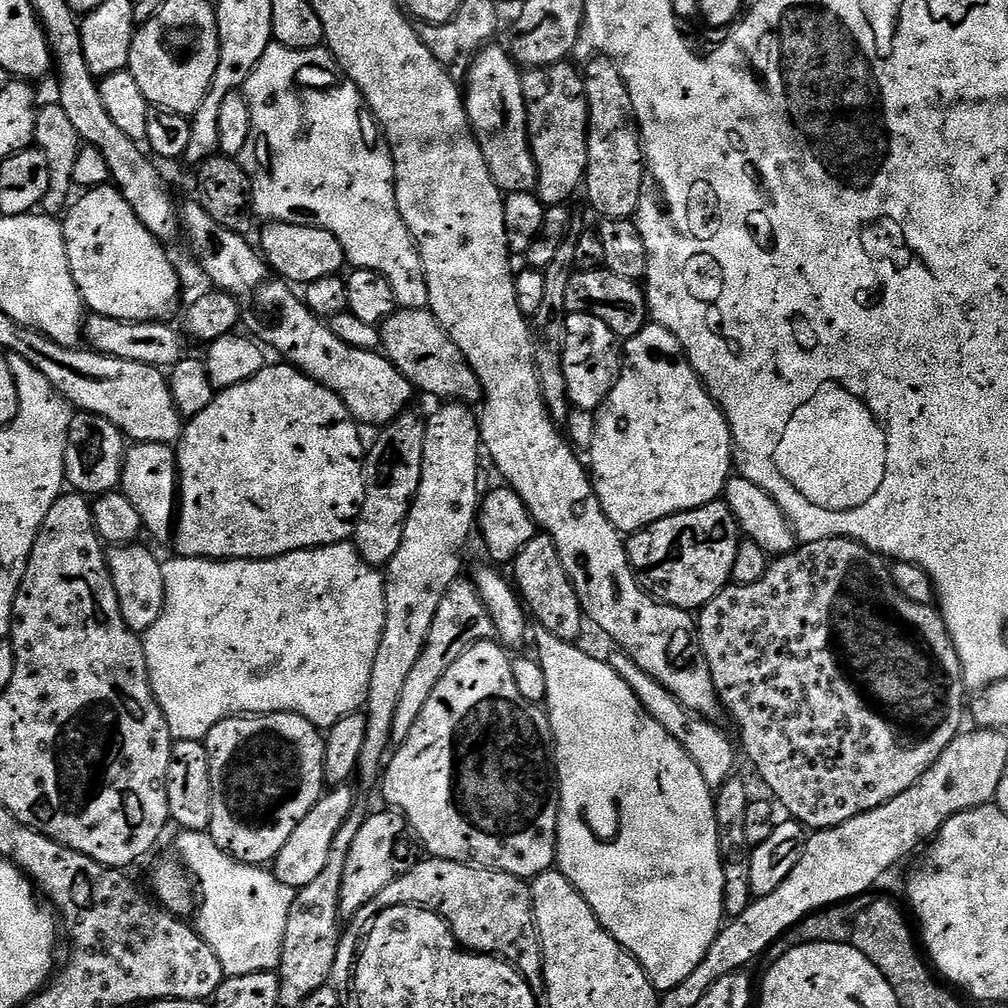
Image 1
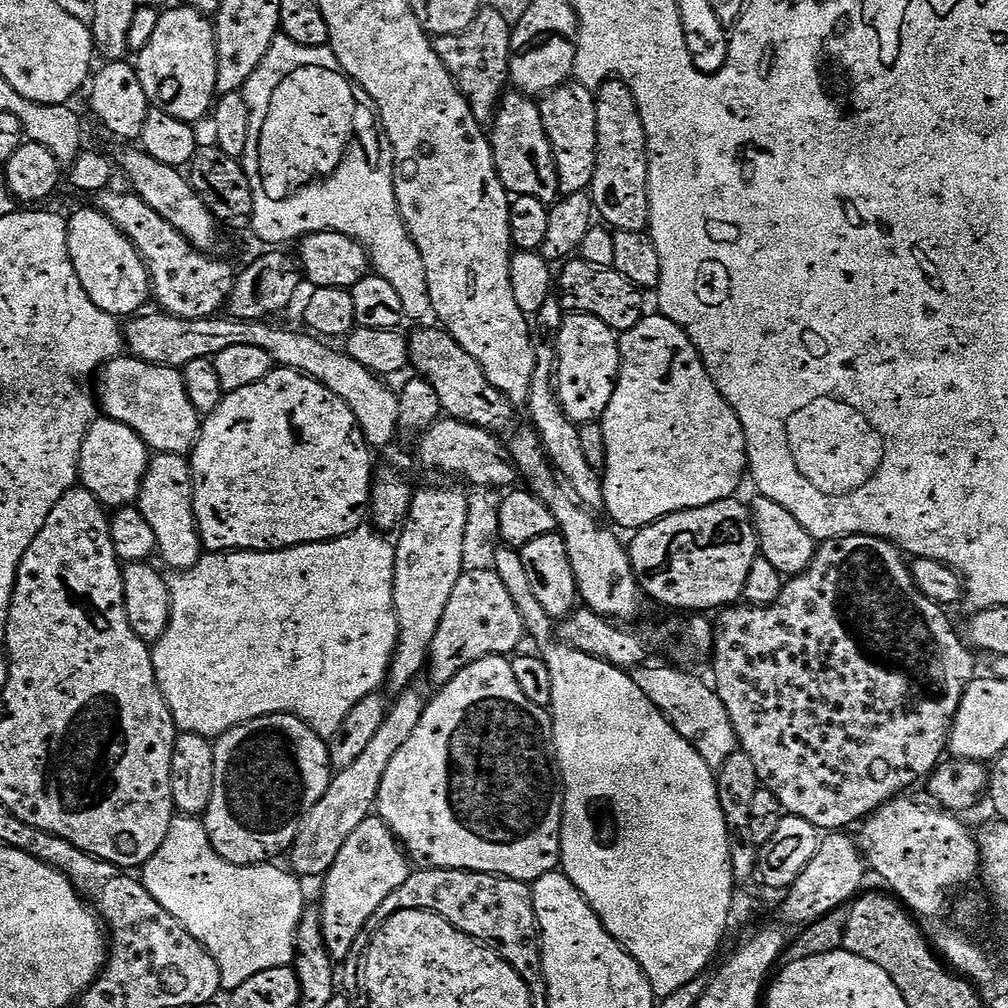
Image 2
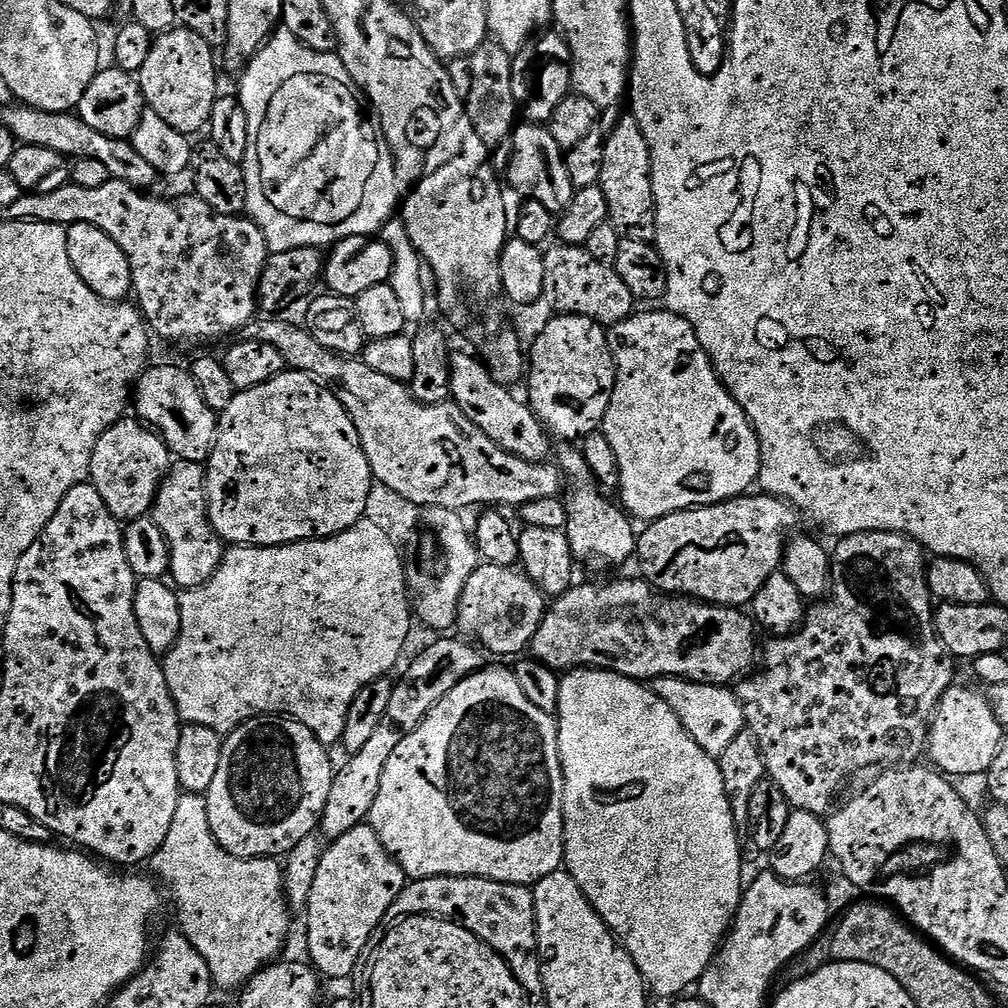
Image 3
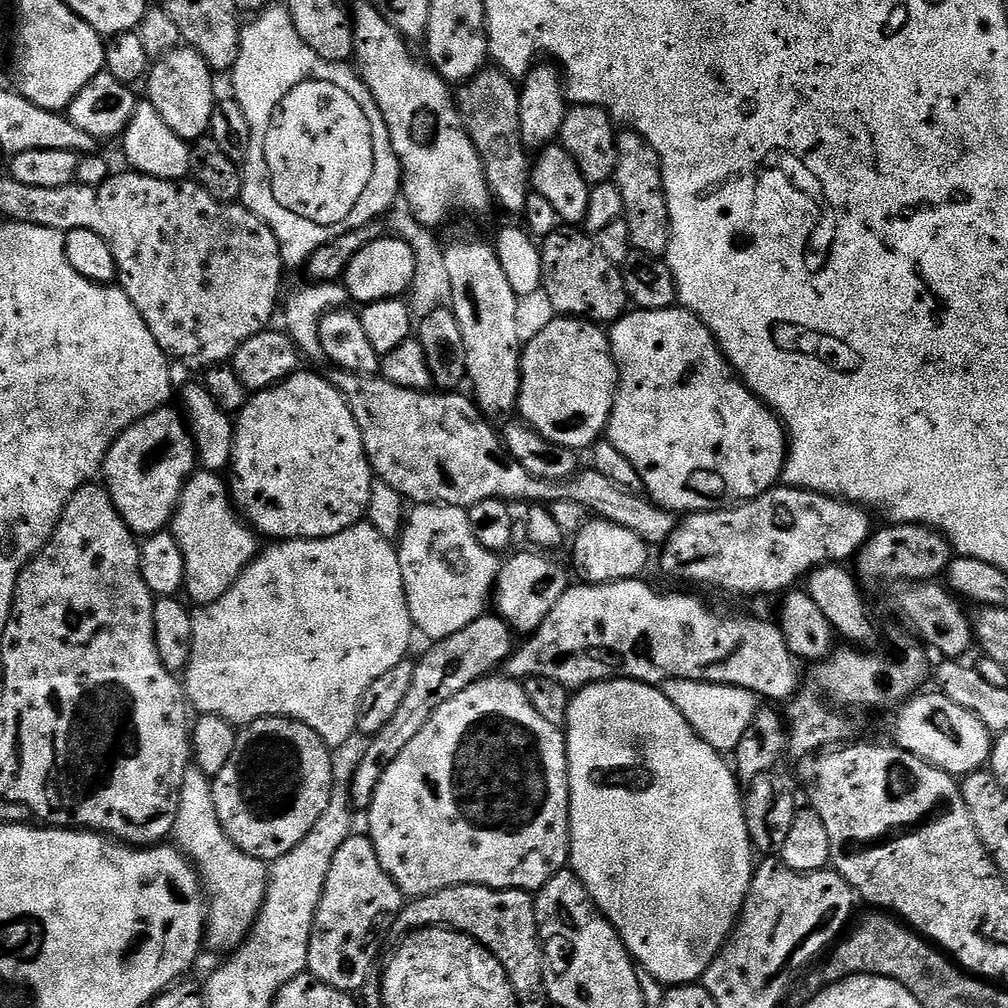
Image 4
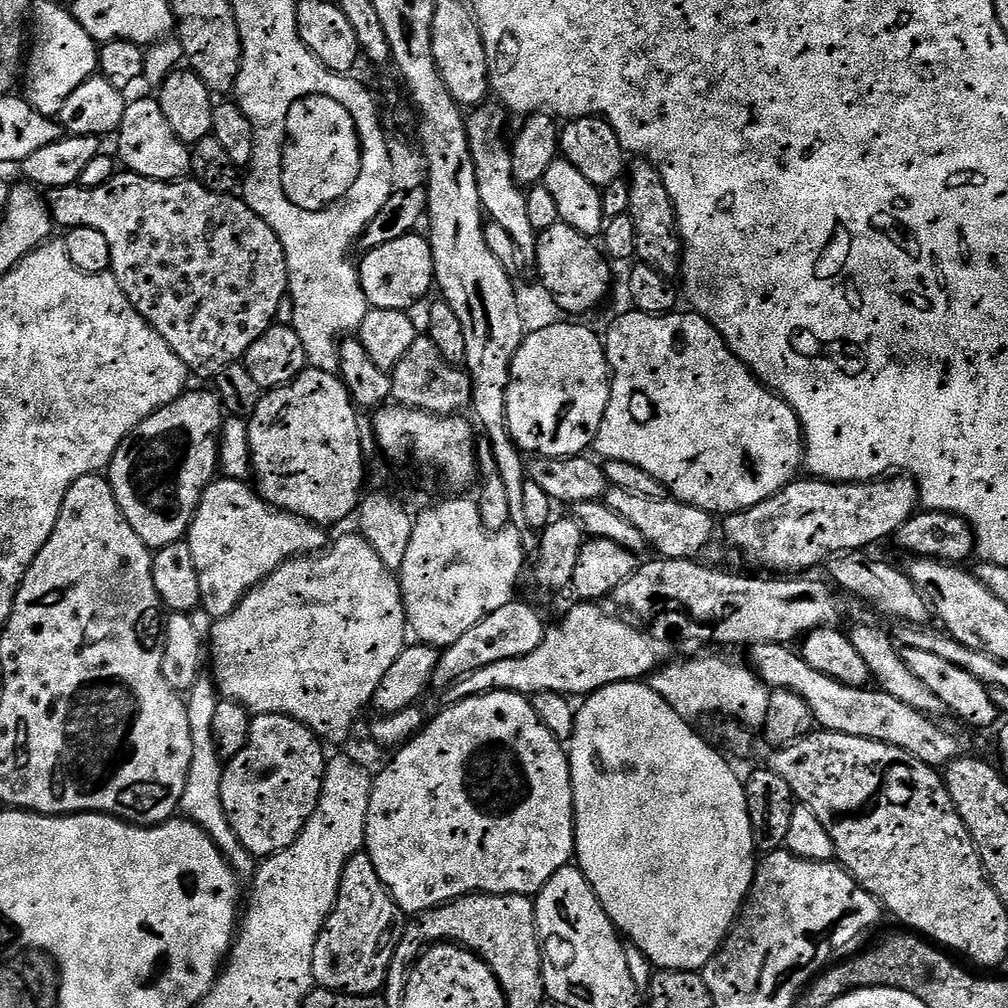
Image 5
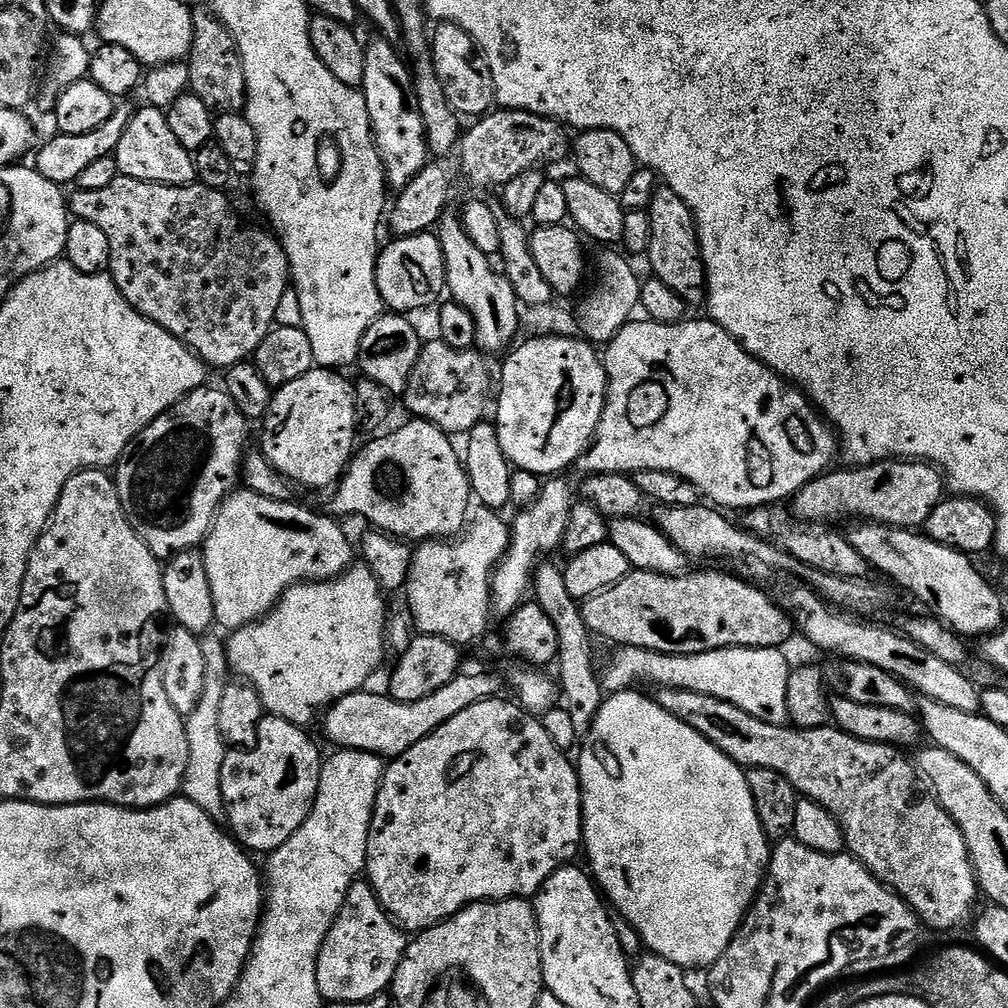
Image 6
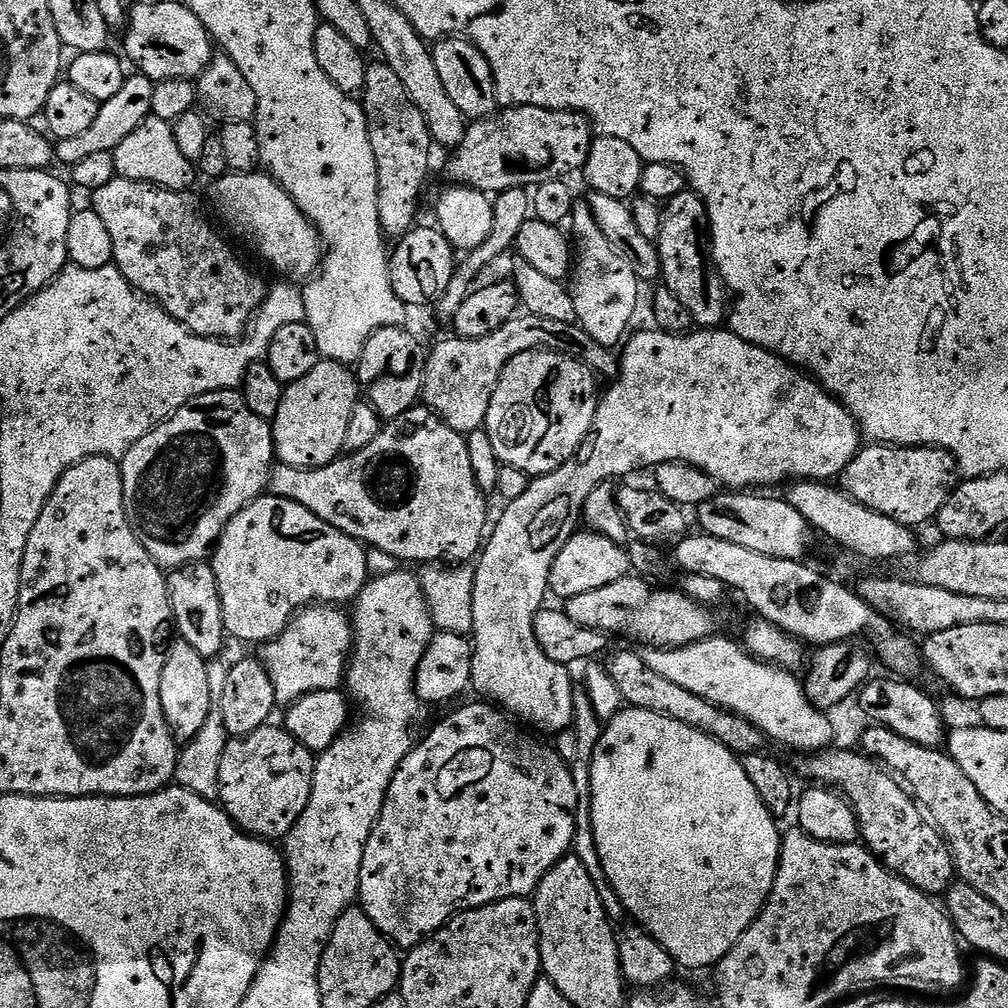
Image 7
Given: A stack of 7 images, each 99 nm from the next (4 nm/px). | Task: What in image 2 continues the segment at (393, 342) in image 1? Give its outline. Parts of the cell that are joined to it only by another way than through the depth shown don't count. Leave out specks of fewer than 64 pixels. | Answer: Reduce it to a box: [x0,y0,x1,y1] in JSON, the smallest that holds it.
[408,326,514,430]

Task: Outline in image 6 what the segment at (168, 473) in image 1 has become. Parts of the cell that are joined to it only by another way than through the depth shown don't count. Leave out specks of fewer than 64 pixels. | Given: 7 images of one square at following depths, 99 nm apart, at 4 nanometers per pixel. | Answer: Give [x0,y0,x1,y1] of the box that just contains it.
[202,490,354,630]

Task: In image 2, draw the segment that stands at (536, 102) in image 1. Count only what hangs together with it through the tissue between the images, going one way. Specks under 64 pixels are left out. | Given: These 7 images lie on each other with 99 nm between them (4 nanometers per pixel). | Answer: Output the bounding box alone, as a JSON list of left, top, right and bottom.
[539,82,596,195]

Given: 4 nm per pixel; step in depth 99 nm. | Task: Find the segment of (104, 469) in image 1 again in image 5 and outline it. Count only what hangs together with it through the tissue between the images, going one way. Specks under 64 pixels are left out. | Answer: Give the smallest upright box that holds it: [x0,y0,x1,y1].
[106,390,226,550]

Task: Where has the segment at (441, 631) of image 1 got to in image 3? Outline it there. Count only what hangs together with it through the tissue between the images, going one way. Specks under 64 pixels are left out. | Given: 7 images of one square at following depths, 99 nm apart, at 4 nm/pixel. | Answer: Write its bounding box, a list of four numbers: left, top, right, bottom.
[455,562,546,657]

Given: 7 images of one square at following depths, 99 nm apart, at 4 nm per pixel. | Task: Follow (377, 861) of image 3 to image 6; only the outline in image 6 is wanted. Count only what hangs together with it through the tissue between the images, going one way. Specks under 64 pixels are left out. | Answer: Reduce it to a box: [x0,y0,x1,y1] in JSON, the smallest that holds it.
[318,879,409,1006]

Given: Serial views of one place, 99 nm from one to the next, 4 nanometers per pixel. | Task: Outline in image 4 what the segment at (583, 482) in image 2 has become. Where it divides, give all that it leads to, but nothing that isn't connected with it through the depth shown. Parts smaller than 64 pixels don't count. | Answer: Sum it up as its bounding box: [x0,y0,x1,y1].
[572,518,650,584]

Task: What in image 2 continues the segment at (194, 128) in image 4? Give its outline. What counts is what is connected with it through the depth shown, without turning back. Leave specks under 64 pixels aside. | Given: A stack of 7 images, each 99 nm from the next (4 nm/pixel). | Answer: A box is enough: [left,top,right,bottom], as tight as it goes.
[134,6,218,125]

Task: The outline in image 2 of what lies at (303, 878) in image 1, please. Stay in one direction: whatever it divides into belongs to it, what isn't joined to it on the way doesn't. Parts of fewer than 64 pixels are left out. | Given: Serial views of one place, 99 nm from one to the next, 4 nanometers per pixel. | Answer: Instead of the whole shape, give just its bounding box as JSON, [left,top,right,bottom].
[290,687,426,878]

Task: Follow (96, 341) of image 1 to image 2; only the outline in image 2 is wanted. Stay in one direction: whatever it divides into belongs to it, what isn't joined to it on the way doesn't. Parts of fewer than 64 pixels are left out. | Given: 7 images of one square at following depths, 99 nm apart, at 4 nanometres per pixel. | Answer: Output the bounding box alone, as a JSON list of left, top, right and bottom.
[122,310,400,449]

